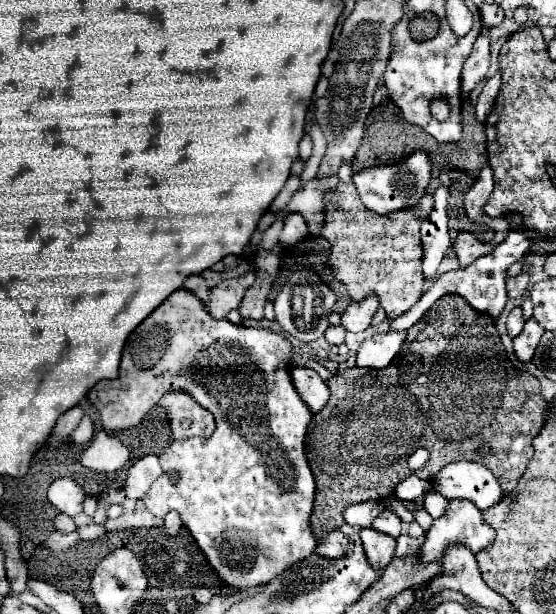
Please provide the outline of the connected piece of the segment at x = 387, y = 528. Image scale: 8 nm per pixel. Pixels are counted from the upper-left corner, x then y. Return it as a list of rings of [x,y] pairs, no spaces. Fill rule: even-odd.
[[[382,510],[378,514],[378,518],[372,522],[372,528],[376,528],[378,532],[384,532],[388,536],[398,538],[400,536],[400,524],[402,524],[402,520],[392,510]]]

